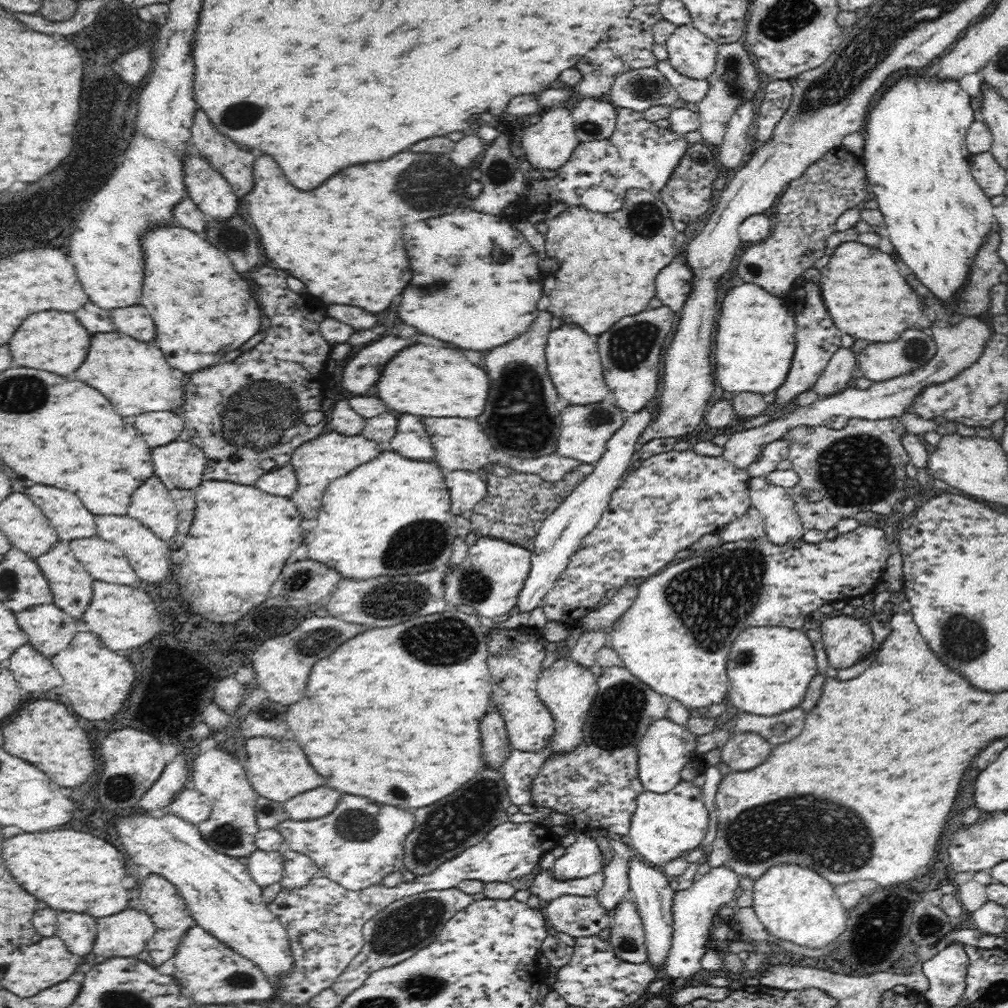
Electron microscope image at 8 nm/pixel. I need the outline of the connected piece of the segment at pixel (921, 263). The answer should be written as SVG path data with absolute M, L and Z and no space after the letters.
M906 76L884 94L865 126L862 161L869 190L878 201L890 242L914 276L944 305L952 307L961 303L959 294L969 279L982 240L990 234L994 218L991 199L972 176L973 155L965 141L966 133L976 119L970 95L962 90L958 81Z

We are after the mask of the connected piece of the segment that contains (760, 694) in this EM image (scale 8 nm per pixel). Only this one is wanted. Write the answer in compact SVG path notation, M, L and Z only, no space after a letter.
M764 626L764 628L746 628L738 640L734 640L732 648L730 648L730 660L728 660L728 678L730 678L730 692L728 692L728 700L732 702L736 708L742 708L739 712L752 713L758 716L774 716L780 714L784 710L792 710L794 706L800 704L804 692L808 690L808 684L812 680L812 676L816 674L816 658L814 658L814 650L812 650L812 644L808 637L804 634L805 630L793 629L788 627L775 627Z

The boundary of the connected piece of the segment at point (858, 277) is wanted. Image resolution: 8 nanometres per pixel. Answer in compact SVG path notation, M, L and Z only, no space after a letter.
M860 241L833 244L830 262L821 268L818 284L822 288L824 304L834 324L858 340L894 342L912 328L922 316L922 304L912 286L898 272L896 260L878 248L870 248Z

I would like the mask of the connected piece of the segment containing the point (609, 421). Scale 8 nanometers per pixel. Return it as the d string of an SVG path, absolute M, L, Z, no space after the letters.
M608 402L592 405L568 405L561 411L560 419L561 432L556 454L590 465L600 460L610 438L624 426L624 412L618 408L618 405L614 406Z

